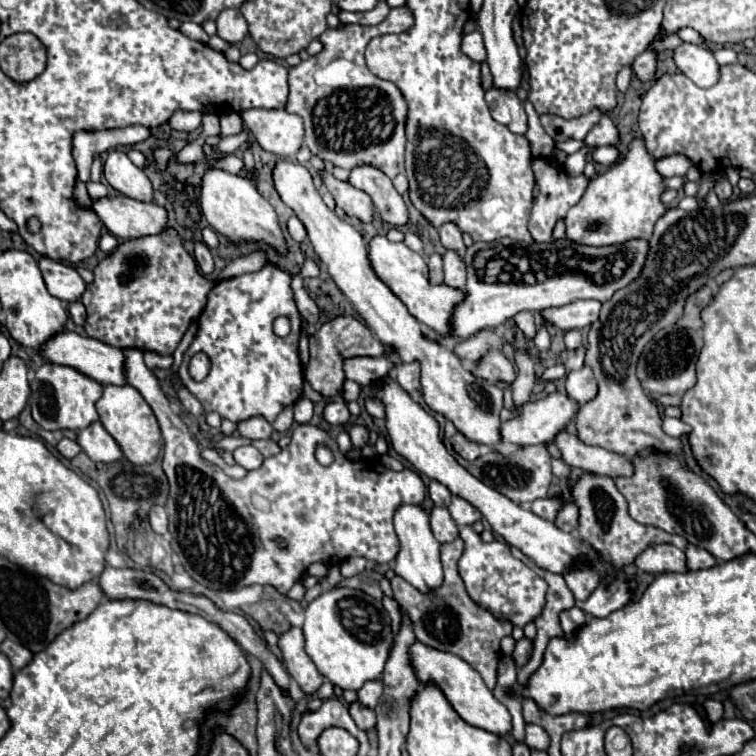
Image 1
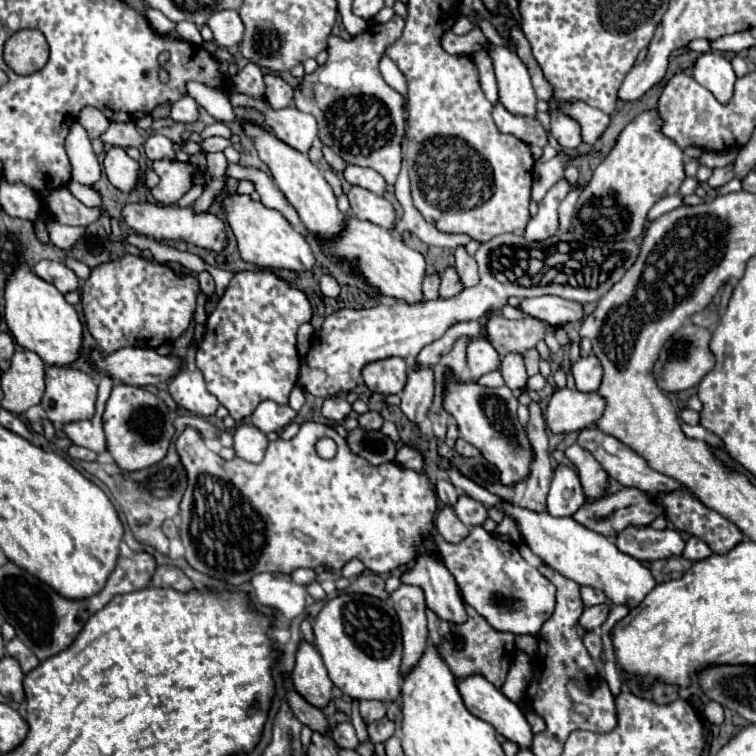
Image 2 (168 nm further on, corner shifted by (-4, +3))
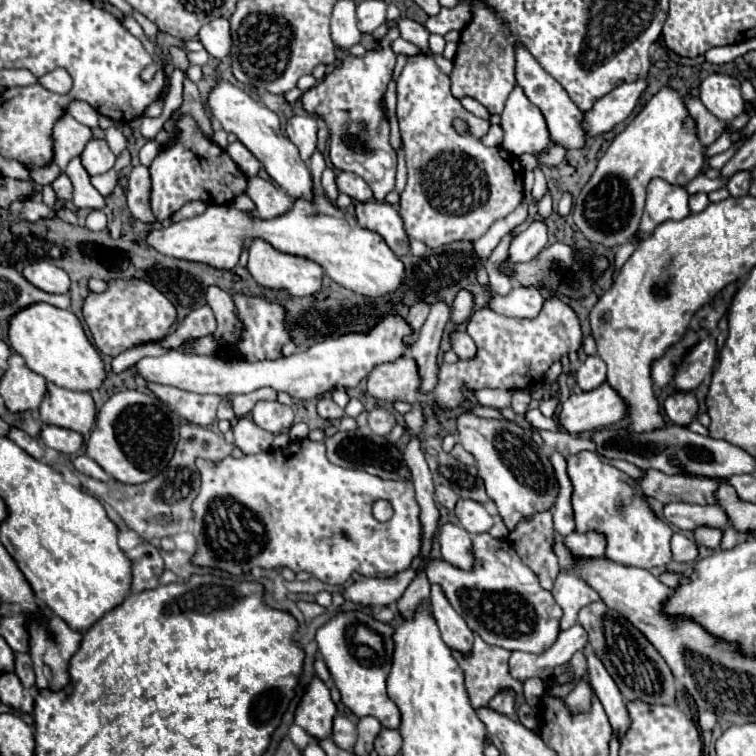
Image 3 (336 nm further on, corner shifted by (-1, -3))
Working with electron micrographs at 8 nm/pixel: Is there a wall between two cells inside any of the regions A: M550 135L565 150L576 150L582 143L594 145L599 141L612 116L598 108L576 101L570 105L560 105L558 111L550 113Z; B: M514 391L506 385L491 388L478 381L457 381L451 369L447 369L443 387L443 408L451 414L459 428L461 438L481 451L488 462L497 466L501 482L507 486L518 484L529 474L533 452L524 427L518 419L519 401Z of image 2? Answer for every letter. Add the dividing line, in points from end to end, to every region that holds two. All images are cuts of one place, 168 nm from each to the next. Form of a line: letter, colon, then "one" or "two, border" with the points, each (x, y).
A: two, border (558, 111), (562, 110), (576, 121), (580, 127), (580, 135), (583, 142)
B: one

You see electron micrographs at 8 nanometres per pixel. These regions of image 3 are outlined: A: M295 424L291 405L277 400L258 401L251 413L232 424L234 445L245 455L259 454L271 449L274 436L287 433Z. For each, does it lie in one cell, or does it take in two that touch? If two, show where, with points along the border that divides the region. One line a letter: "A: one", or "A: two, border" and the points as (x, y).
A: two, border (250, 414), (262, 428), (275, 434)

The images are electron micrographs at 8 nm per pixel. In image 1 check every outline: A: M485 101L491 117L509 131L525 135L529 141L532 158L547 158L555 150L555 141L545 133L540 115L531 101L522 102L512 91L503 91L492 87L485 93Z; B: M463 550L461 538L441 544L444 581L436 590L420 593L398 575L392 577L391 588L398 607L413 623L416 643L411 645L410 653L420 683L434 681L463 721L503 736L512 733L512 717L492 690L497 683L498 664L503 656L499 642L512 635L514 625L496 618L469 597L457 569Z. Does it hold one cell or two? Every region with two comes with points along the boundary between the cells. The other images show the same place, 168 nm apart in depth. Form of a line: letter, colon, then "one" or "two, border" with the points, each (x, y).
A: two, border (523, 102), (522, 107), (527, 116), (527, 129), (524, 134)
B: two, border (416, 641), (418, 640), (438, 650), (456, 654), (478, 673), (484, 684), (491, 690)

